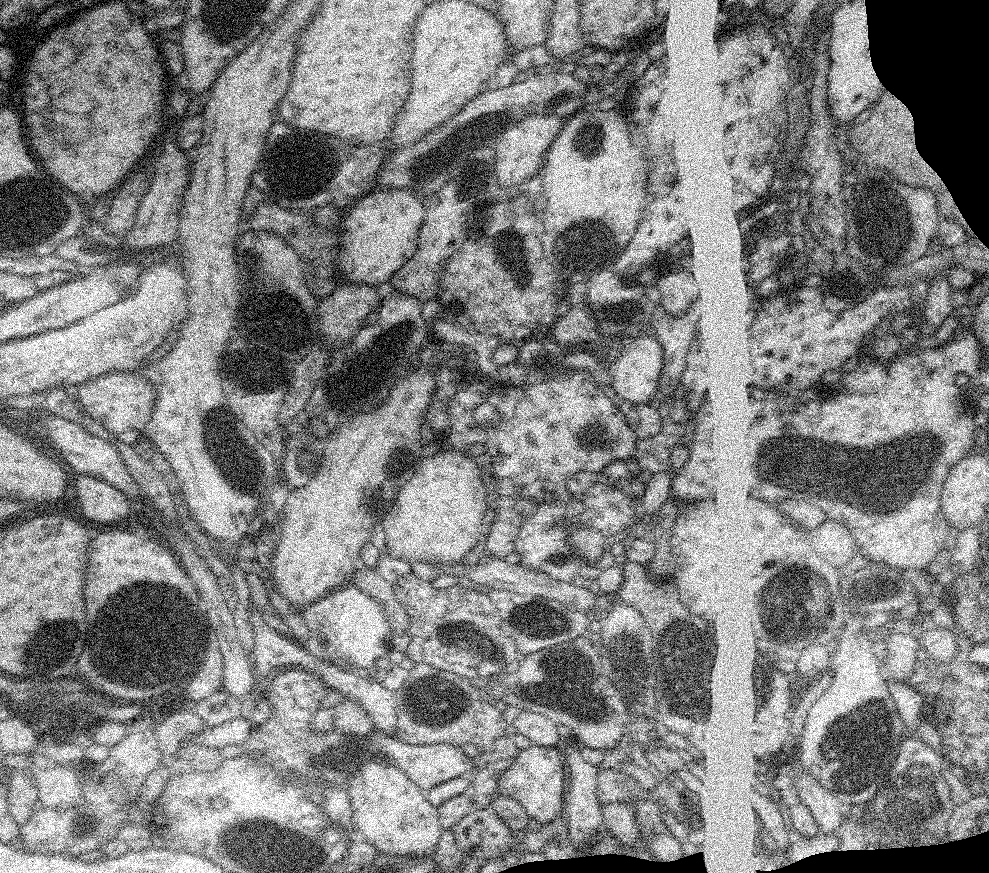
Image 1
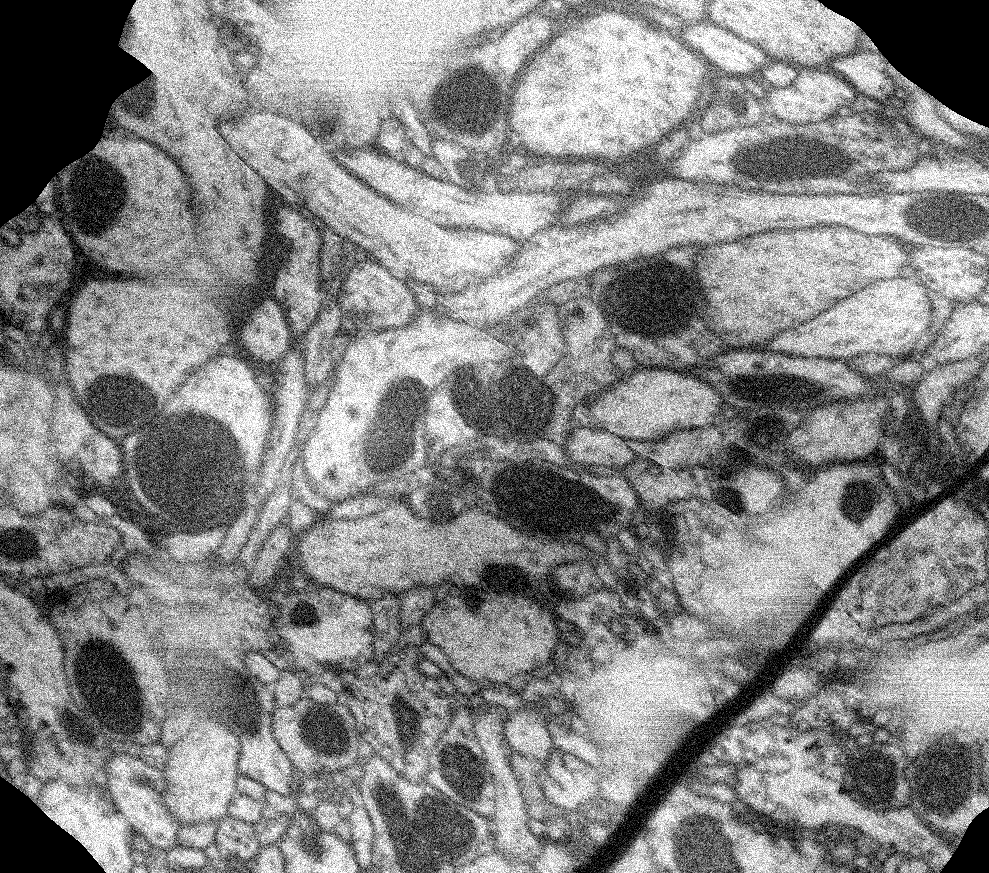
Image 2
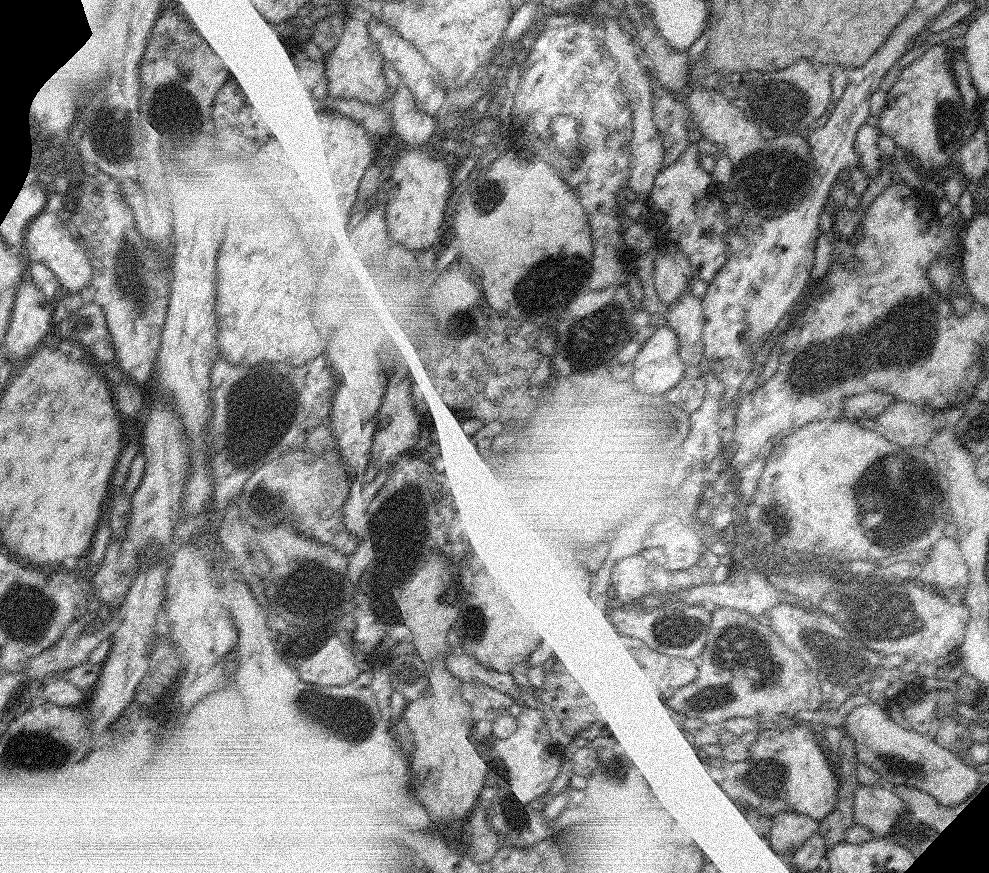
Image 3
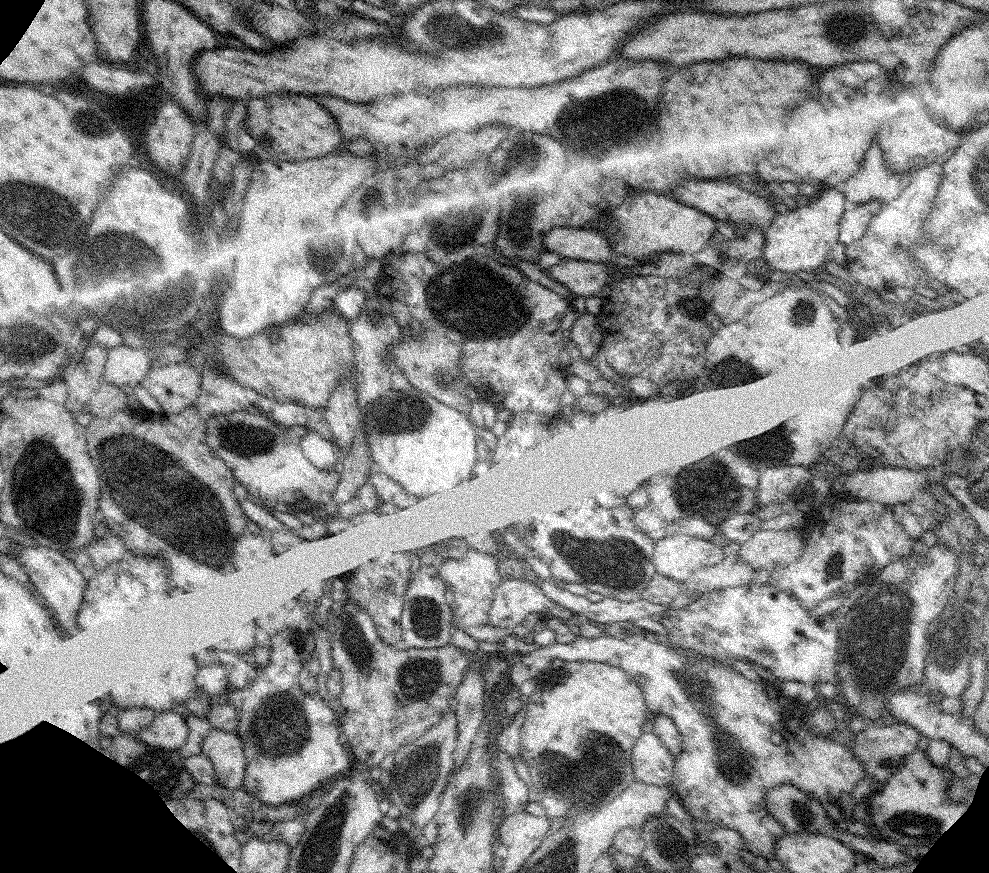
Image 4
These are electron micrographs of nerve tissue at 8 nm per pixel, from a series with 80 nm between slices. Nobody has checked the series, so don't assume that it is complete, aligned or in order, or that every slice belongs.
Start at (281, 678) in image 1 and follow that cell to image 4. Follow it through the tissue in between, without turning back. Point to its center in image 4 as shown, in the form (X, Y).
(166, 495)

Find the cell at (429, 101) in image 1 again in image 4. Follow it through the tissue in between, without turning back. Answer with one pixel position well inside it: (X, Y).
(827, 146)

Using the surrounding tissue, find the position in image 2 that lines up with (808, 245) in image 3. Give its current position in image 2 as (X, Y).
(811, 820)

